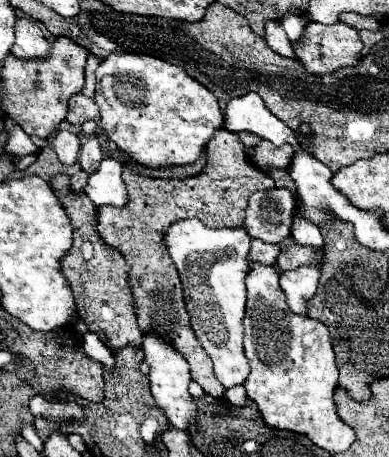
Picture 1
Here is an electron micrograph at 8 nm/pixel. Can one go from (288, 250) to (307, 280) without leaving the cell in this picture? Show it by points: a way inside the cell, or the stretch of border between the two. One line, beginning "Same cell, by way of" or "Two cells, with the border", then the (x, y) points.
Two cells, with the border (280, 274), (286, 273), (287, 271), (292, 271), (293, 269), (296, 269), (300, 266), (312, 264), (319, 265)

